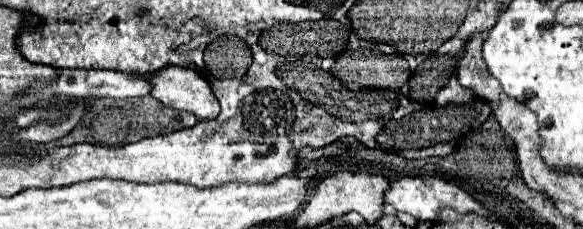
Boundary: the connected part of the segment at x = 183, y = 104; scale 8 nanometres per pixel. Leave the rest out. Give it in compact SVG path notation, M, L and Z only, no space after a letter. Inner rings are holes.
M171 66L171 68L165 68L165 70L159 70L159 72L151 74L149 78L151 78L151 86L153 86L151 96L161 100L165 106L191 112L199 120L213 120L219 114L219 102L213 96L213 92L209 88L209 82L201 74L197 74L195 70Z

